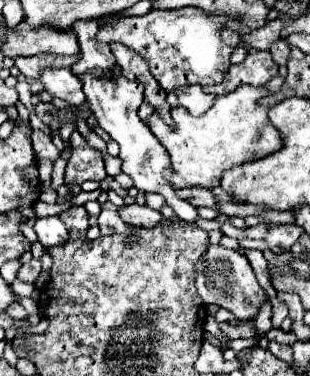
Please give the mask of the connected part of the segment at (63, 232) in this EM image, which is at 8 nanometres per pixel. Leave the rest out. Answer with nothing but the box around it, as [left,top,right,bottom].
[35,215,69,247]

